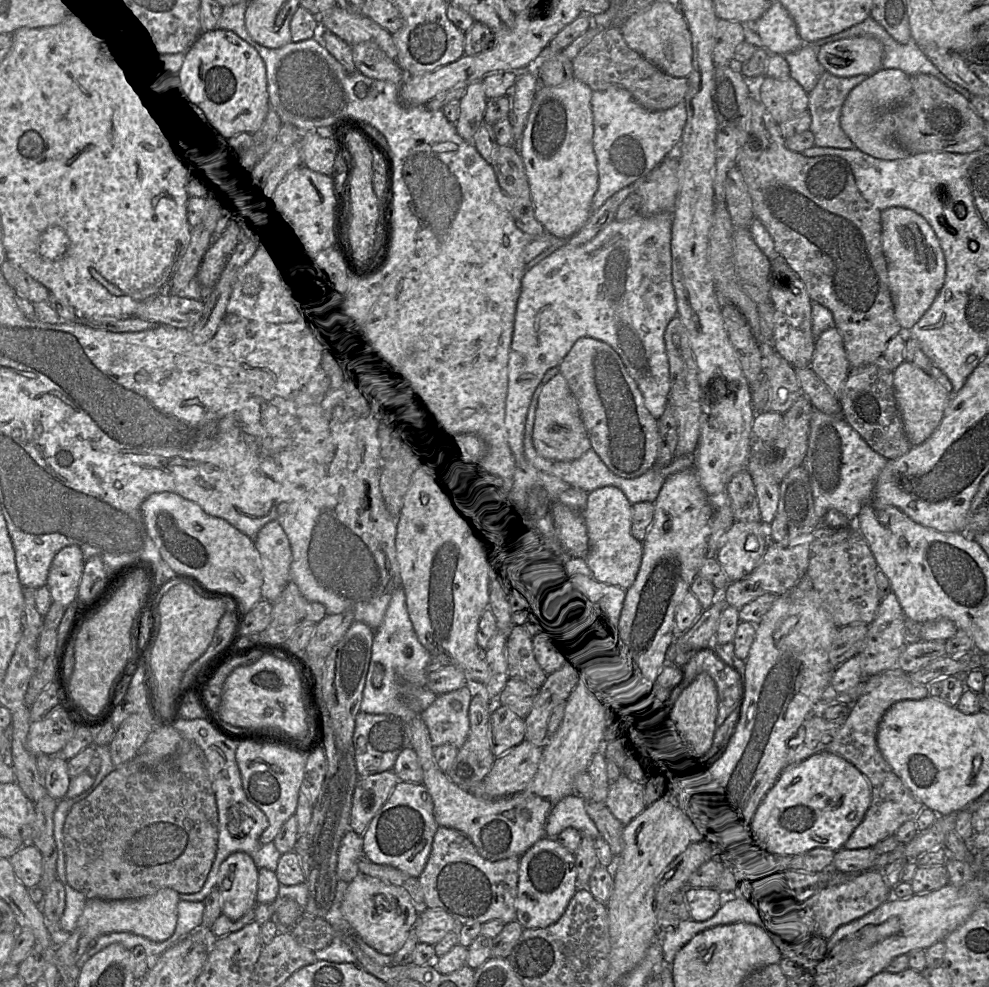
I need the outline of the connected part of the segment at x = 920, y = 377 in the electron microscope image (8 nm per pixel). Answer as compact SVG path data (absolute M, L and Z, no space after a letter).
M906 361L901 363L893 371L893 389L896 404L910 445L917 446L922 444L933 434L941 423L945 409L951 399L951 393L947 393L944 388L925 371Z

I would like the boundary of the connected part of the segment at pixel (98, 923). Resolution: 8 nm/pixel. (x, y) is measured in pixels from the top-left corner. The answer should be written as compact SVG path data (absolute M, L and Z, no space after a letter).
M171 888L160 889L152 895L139 899L87 899L76 929L67 941L57 948L57 956L66 965L75 965L100 936L112 932L131 932L155 942L165 941L175 931L180 900L179 893Z

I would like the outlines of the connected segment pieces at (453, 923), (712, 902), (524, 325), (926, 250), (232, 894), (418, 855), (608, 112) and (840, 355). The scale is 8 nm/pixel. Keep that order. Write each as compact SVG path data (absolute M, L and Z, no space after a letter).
M420 907L414 929L419 943L434 946L458 927L458 922L446 911Z
M687 888L684 891L691 920L706 921L713 917L725 897L718 889Z
M662 212L651 217L636 214L626 221L614 220L585 245L576 247L567 241L553 254L528 269L523 276L508 359L504 425L514 468L504 496L504 508L510 513L511 519L528 522L542 538L543 516L549 506L562 503L582 515L589 493L539 471L524 455L525 419L533 393L544 374L560 366L578 339L593 338L609 345L617 353L654 419L659 420L668 405L670 370L664 334L669 322L678 315L672 285L672 225L672 212Z
M891 207L881 212L882 248L887 260L888 286L894 306L894 314L902 331L909 331L930 308L943 287L946 264L940 242L929 223L916 212Z
M234 852L221 864L217 888L222 899L222 914L239 919L256 907L259 868L247 853Z
M399 781L362 835L363 854L375 864L392 866L418 878L425 868L438 828L427 788L423 784Z
M621 87L593 91L591 107L593 148L599 173L599 187L592 201L593 213L614 194L647 176L664 159L674 155L683 135L687 110L682 102L664 111L648 111L634 100L629 91Z
M835 327L829 328L815 339L814 347L810 368L838 399L851 368L842 336Z

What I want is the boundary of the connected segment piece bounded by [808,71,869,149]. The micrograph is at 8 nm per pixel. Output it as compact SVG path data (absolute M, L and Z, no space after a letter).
M823 71L816 86L808 96L808 111L810 112L812 119L809 131L814 135L814 146L841 149L852 149L855 147L853 142L841 128L841 109L850 91L868 77L868 75L864 74L851 77L837 77L829 72Z

